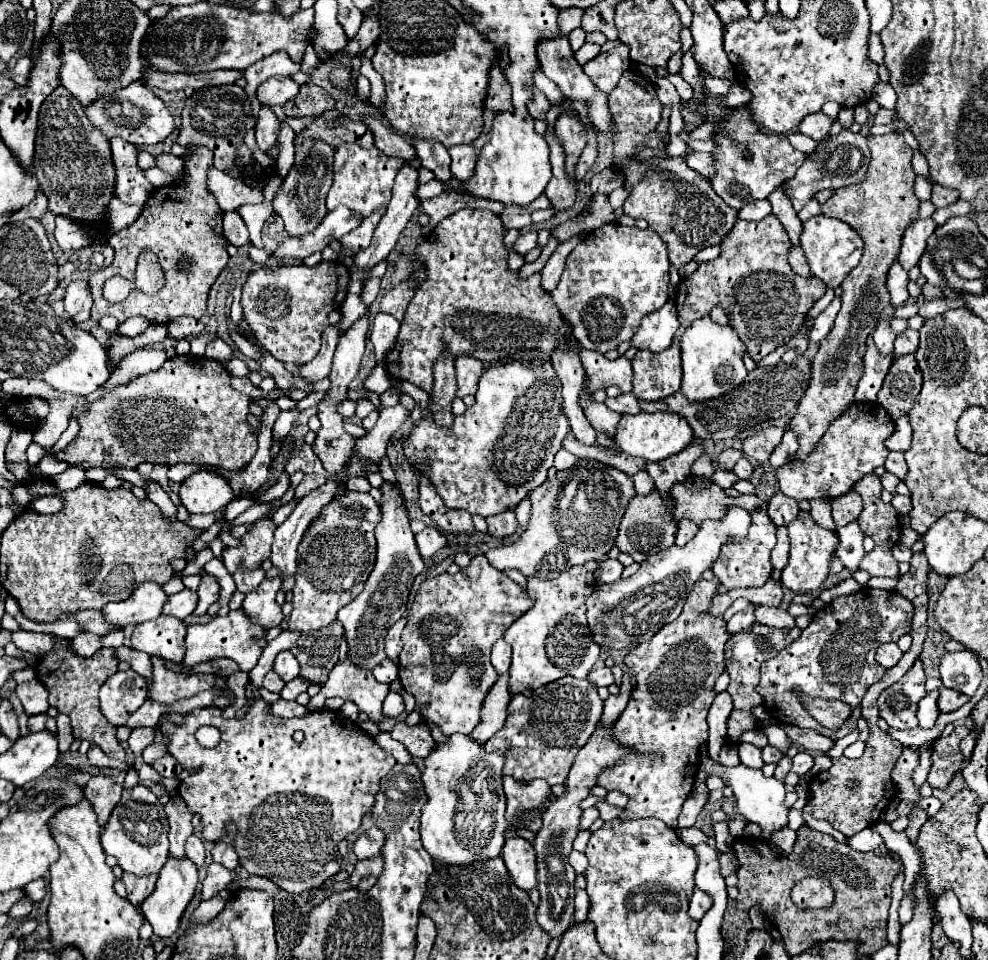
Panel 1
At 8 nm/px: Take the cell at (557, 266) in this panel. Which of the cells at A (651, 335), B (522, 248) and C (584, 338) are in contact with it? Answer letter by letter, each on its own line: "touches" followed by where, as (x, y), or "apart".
A: apart
B: apart
C: touches (564, 266)

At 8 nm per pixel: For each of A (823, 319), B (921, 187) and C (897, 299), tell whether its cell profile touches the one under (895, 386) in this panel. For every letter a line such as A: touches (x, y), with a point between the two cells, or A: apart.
A: apart
B: apart
C: apart

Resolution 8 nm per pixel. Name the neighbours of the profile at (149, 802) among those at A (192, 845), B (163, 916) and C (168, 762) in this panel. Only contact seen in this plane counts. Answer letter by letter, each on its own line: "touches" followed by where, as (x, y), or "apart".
A: apart
B: touches (163, 864)
C: apart

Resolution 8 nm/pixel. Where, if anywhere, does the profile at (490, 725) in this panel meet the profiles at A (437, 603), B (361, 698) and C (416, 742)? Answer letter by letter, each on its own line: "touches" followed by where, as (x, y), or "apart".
A: touches (483, 705)
B: apart
C: apart

